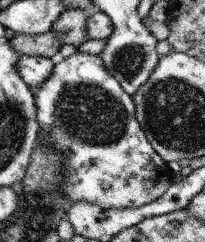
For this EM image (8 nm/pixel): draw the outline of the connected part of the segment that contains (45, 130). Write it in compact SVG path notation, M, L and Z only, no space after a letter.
M77 52L66 59L57 59L52 74L40 88L33 91L36 120L40 124L39 142L50 142L64 158L62 192L68 207L76 202L98 204L100 208L134 208L158 200L170 188L175 167L169 165L146 138L136 120L133 97L124 92L120 83L106 70L100 55Z

